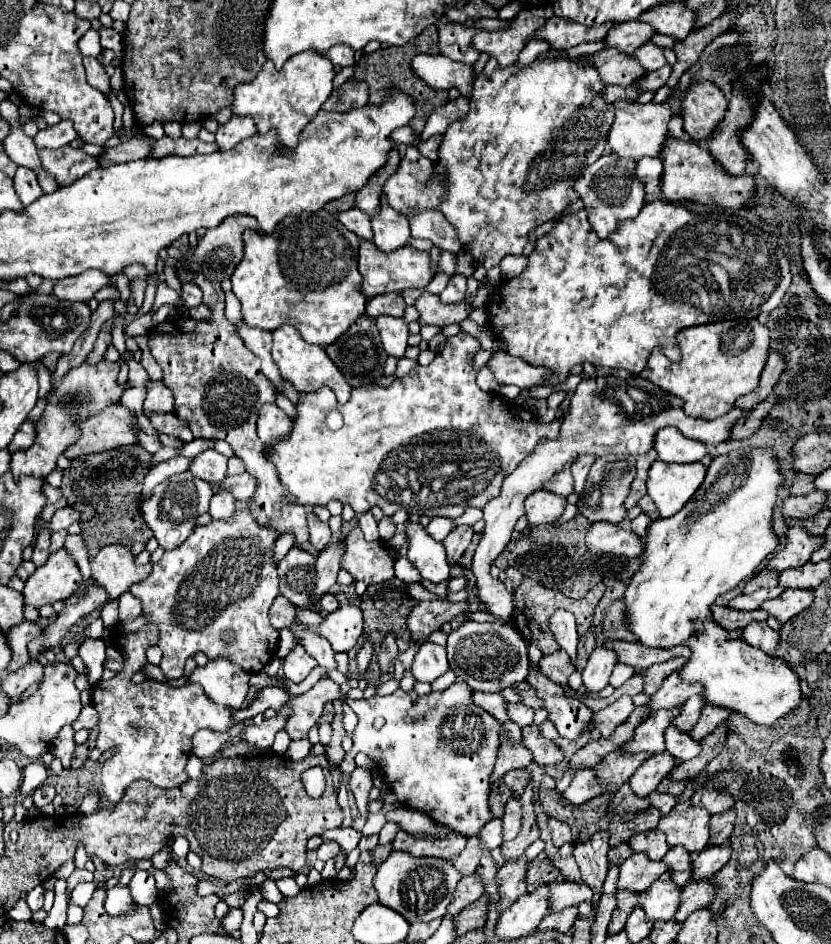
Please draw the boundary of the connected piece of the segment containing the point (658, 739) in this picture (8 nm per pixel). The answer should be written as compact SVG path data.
M678 704L678 706L670 708L670 710L656 710L648 720L644 720L638 726L634 740L624 744L620 750L632 752L632 754L638 754L638 752L656 752L656 754L664 752L666 750L666 746L664 746L664 730L678 716L678 710L682 710L682 704Z

